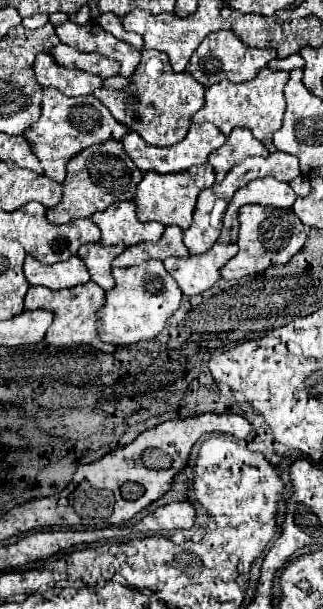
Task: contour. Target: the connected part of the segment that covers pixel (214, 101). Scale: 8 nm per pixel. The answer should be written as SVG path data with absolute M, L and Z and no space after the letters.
M268 67L262 69L252 81L246 83L230 83L220 81L218 85L212 85L206 89L206 105L192 117L192 123L212 123L216 125L224 135L228 135L234 127L248 127L256 139L266 139L282 125L282 115L286 109L284 101L284 85L288 81L286 71L272 71Z

